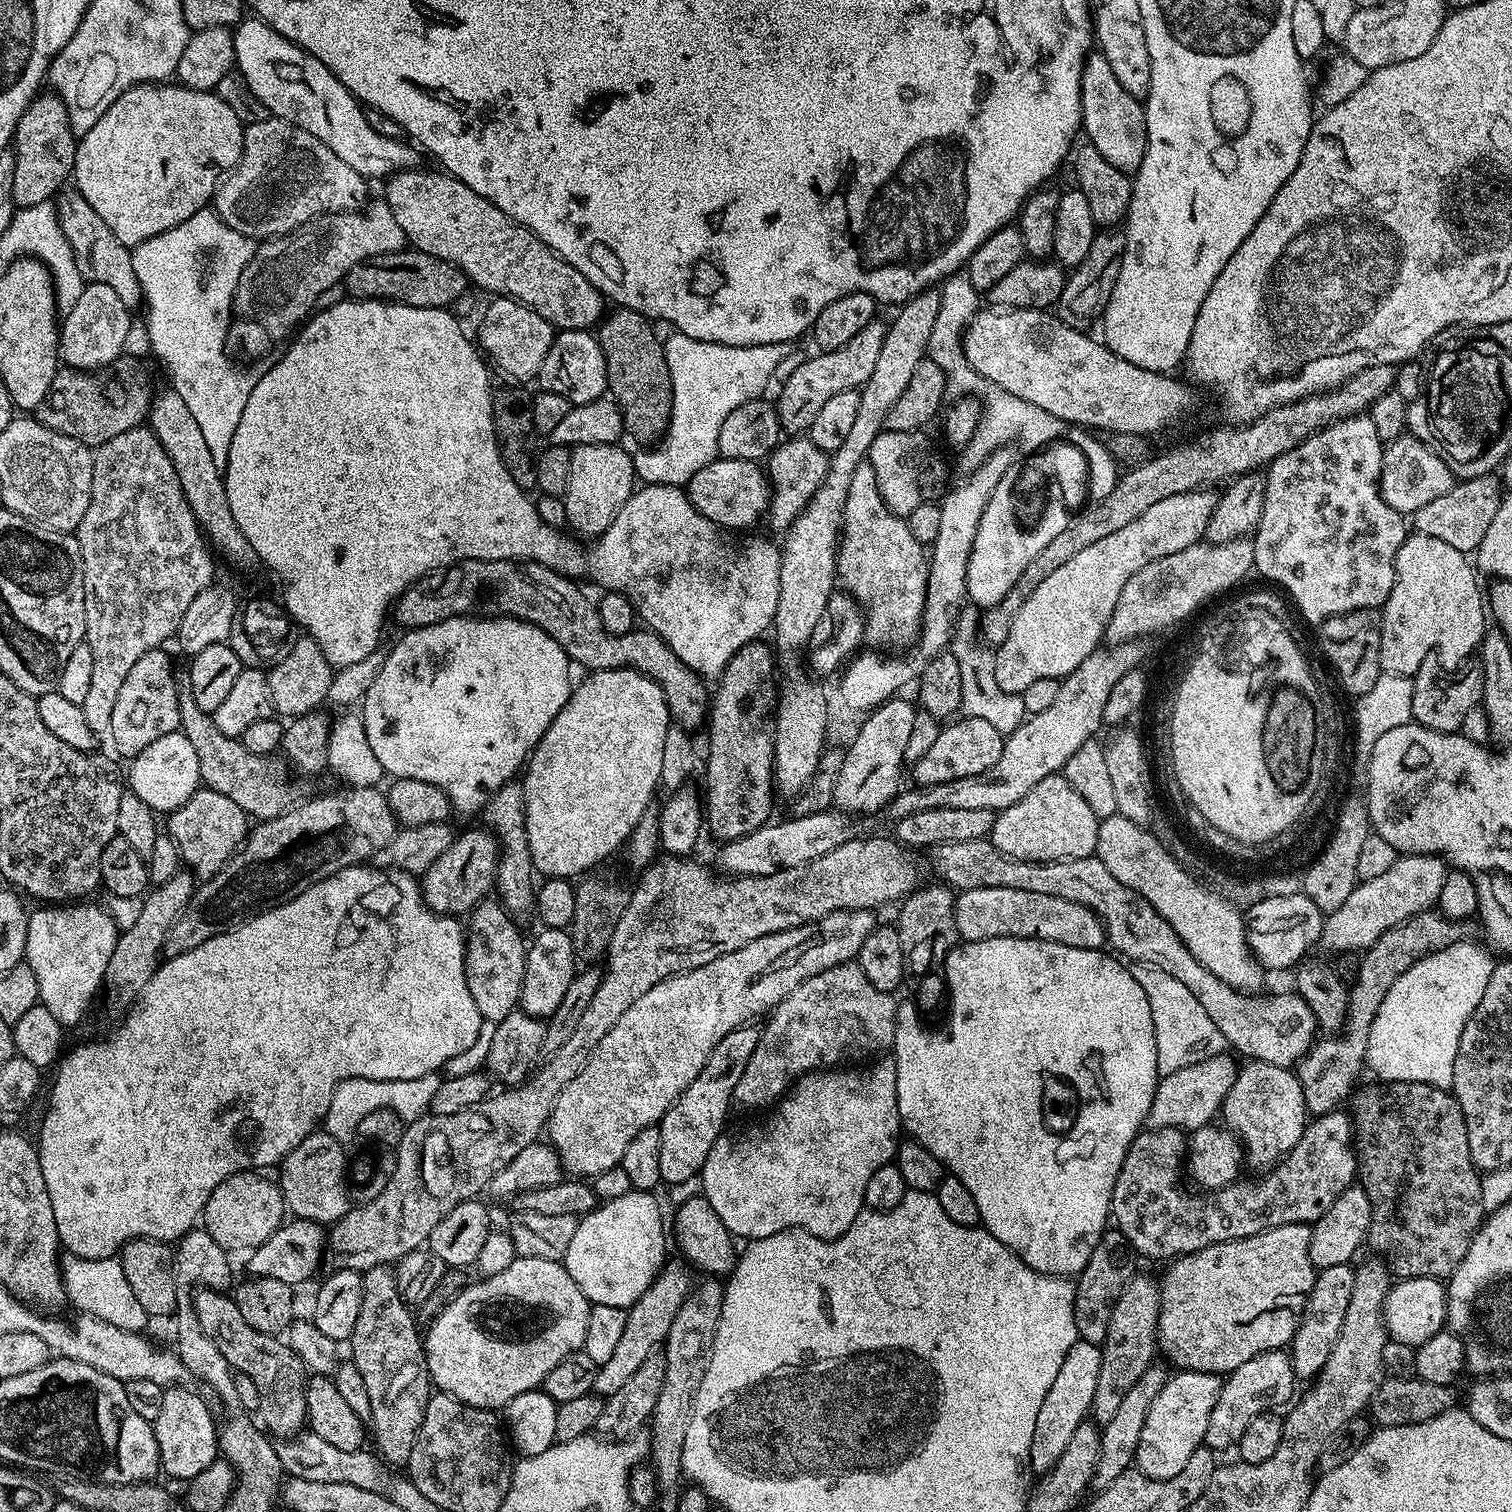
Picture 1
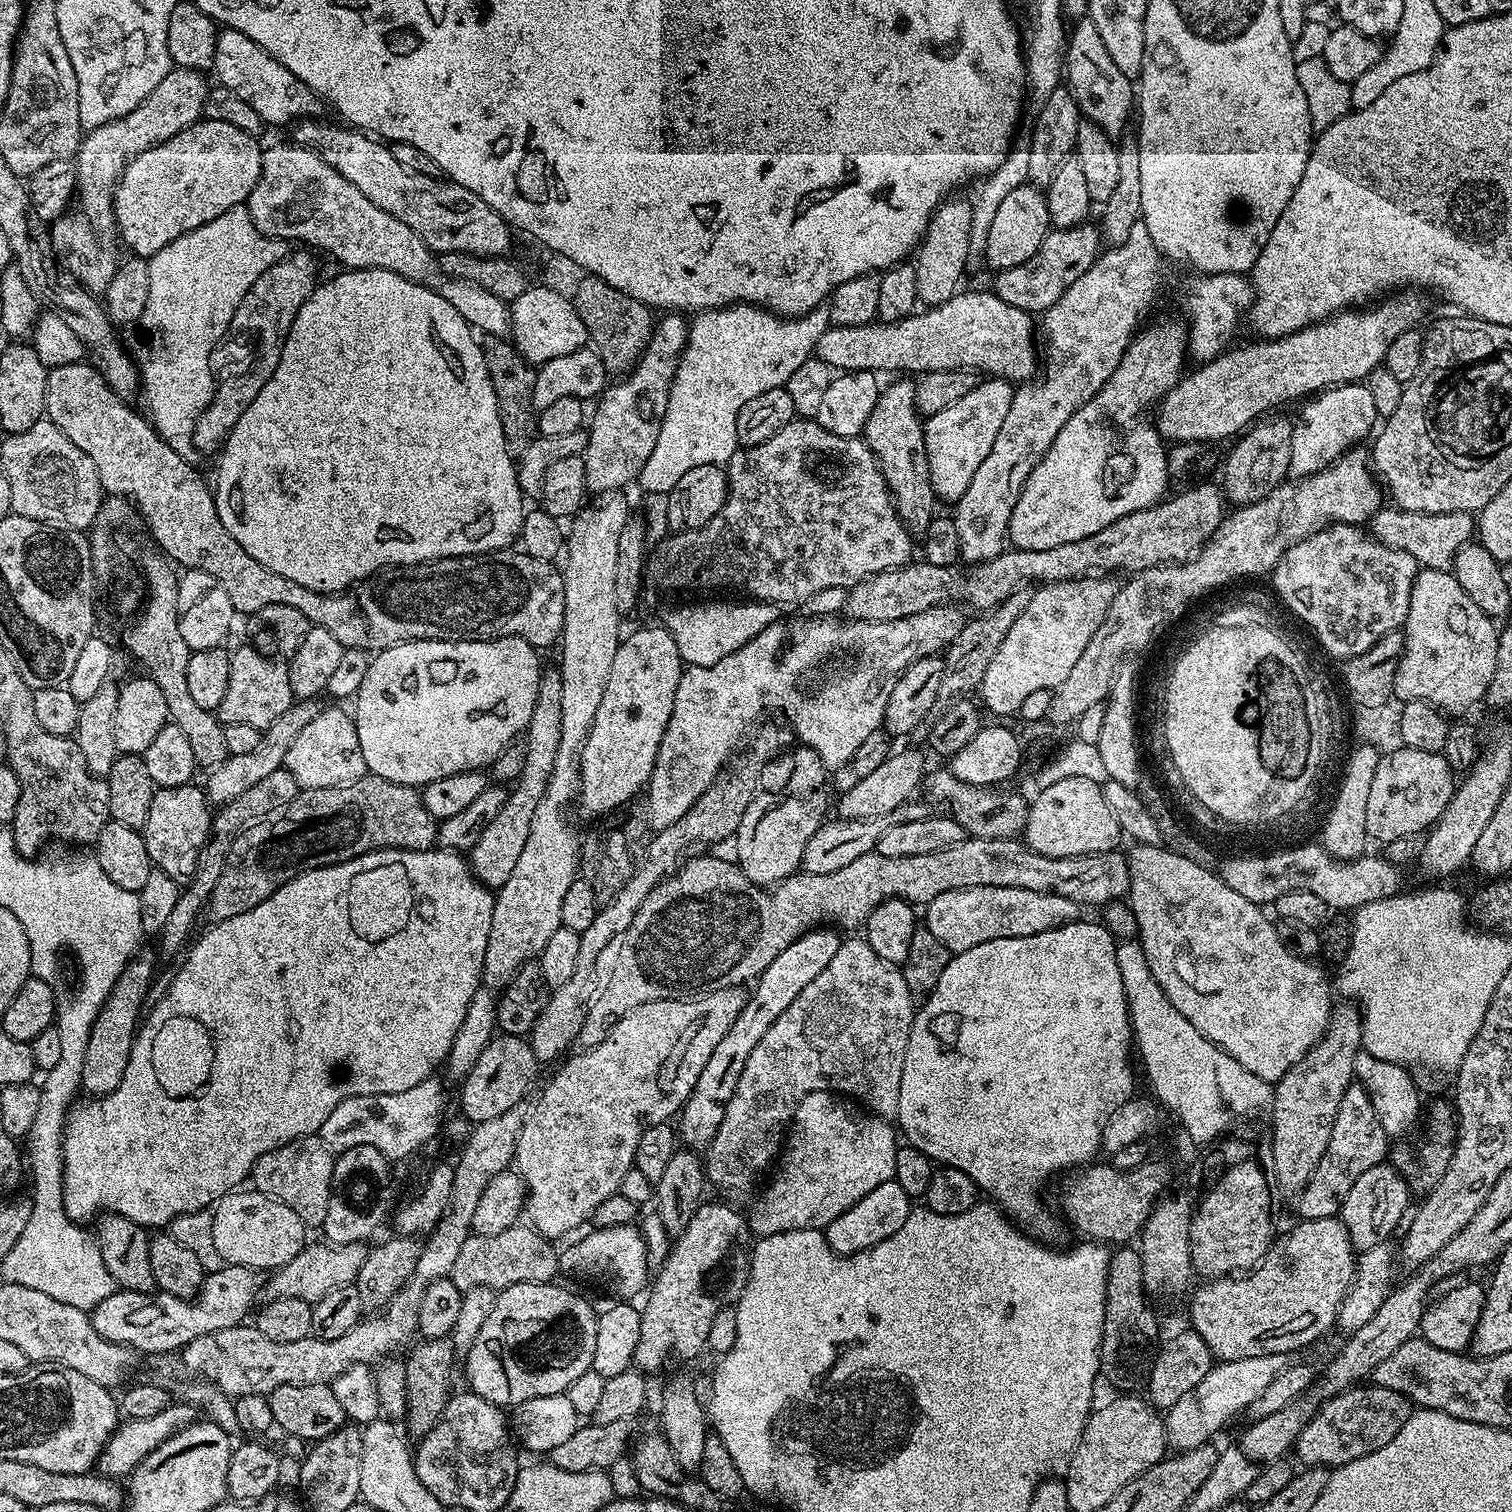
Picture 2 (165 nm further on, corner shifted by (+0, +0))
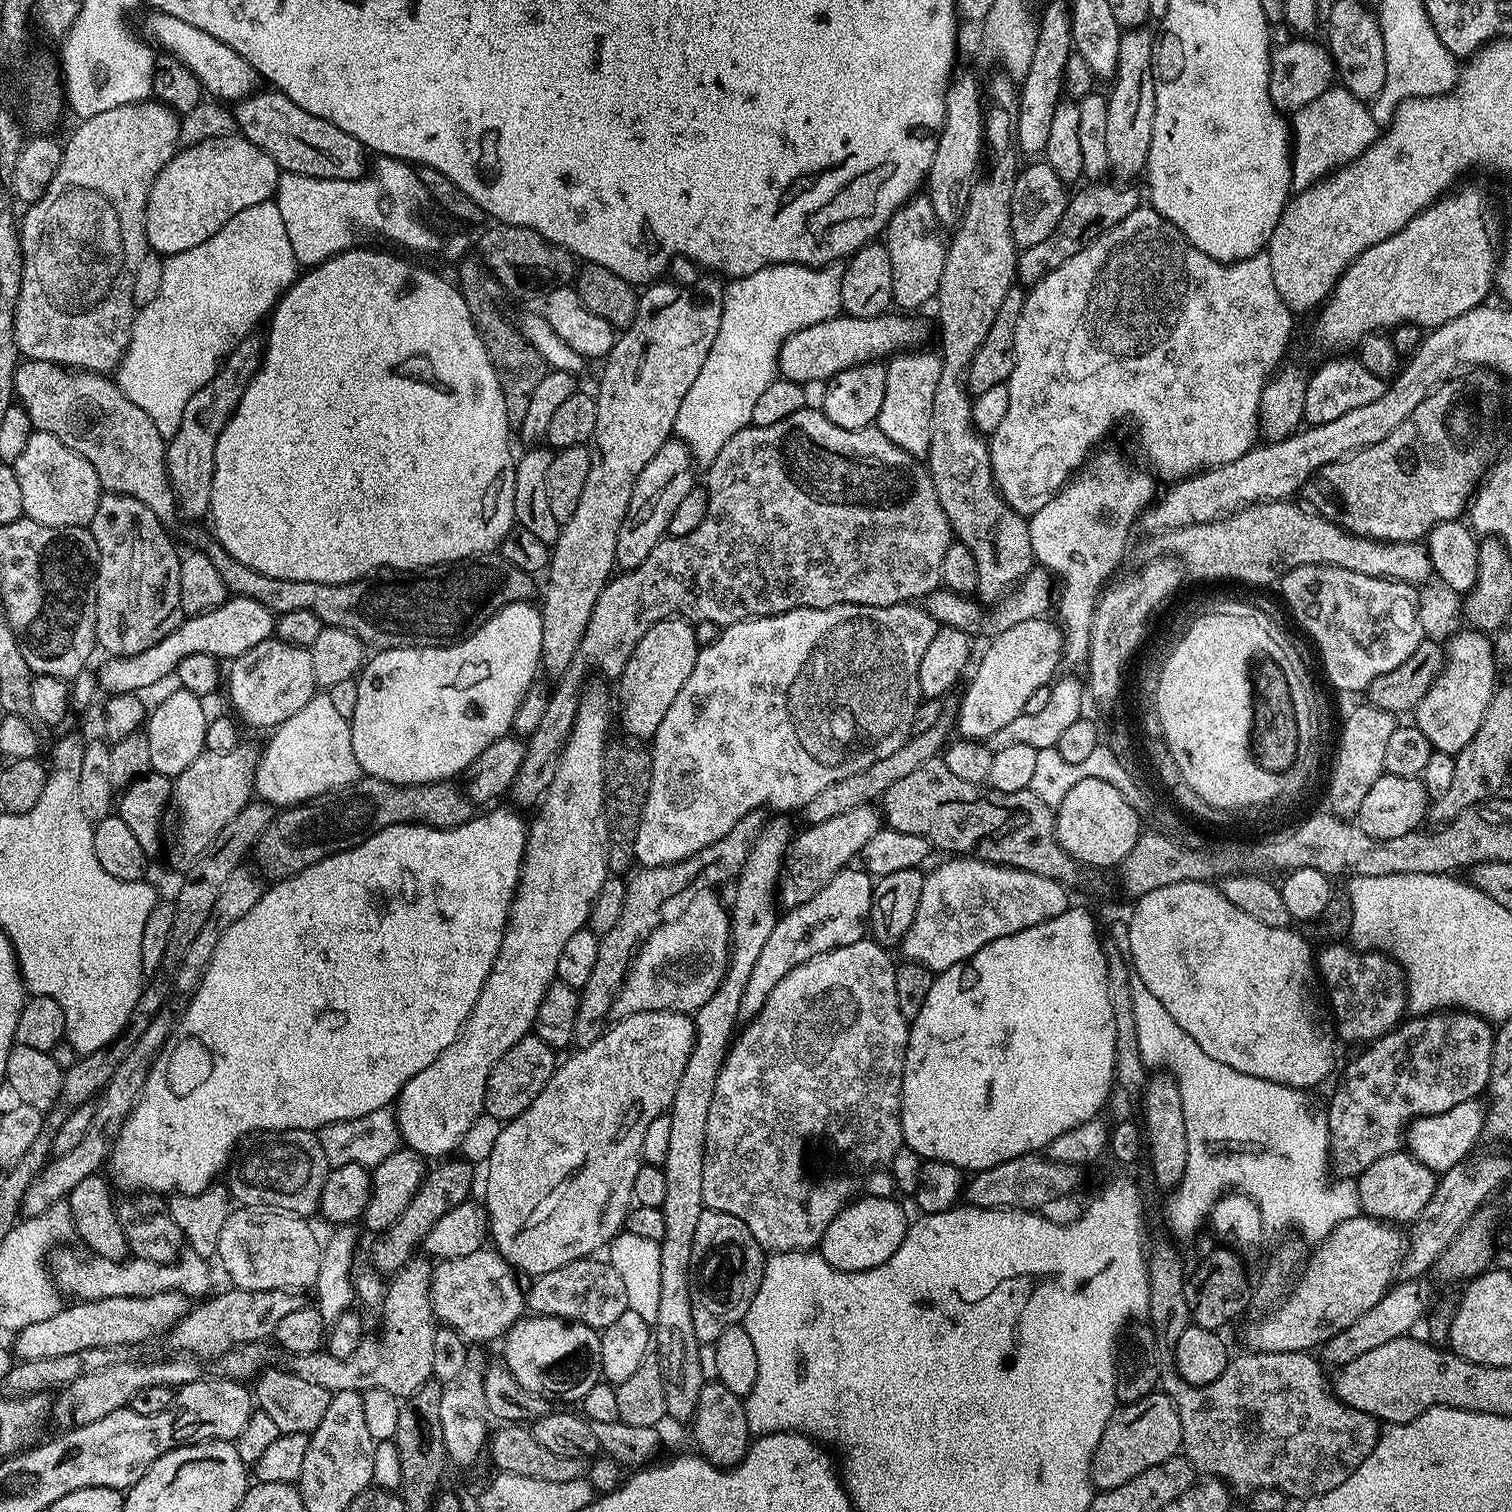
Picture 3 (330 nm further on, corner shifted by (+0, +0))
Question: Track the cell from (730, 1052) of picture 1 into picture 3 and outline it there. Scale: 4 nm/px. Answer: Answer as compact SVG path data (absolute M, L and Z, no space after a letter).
M849 866L834 876L823 890L807 904L789 911L789 916L781 915L776 921L766 946L755 955L748 969L746 994L742 994L741 1017L751 1018L759 1012L764 1000L790 970L802 962L838 946L850 946L850 942L865 939L872 918L873 877L864 869Z

